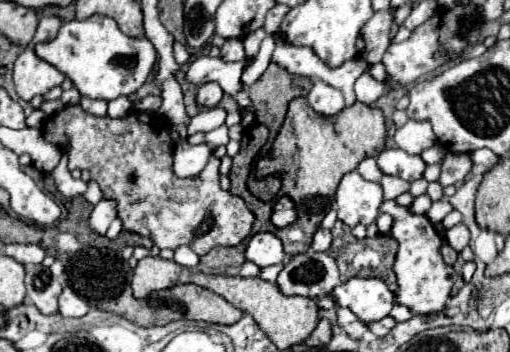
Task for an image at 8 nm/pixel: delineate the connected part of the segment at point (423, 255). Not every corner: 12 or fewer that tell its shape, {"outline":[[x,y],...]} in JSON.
{"outline":[[386,200],[396,302],[412,314],[442,312],[456,282],[426,216]]}

